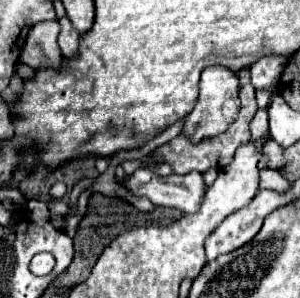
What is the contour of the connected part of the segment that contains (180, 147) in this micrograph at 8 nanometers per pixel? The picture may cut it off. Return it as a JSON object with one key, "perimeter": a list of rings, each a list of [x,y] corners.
{"perimeter":[[[243,85],[243,87],[241,87],[241,113],[239,113],[237,121],[233,121],[233,123],[229,125],[227,131],[223,131],[223,133],[217,135],[217,137],[203,139],[203,141],[199,141],[199,143],[193,143],[189,137],[185,137],[185,135],[181,133],[181,135],[177,135],[177,139],[173,139],[173,141],[161,145],[159,149],[155,149],[153,155],[159,157],[159,159],[163,159],[163,163],[167,163],[167,165],[173,169],[173,173],[181,173],[181,175],[191,173],[191,171],[205,173],[205,171],[211,169],[211,167],[223,169],[223,167],[227,167],[227,165],[231,163],[231,159],[233,159],[237,147],[241,147],[243,143],[249,143],[249,141],[251,141],[249,123],[251,123],[251,119],[253,119],[255,113],[257,113],[255,89],[253,89],[253,85]]]}

